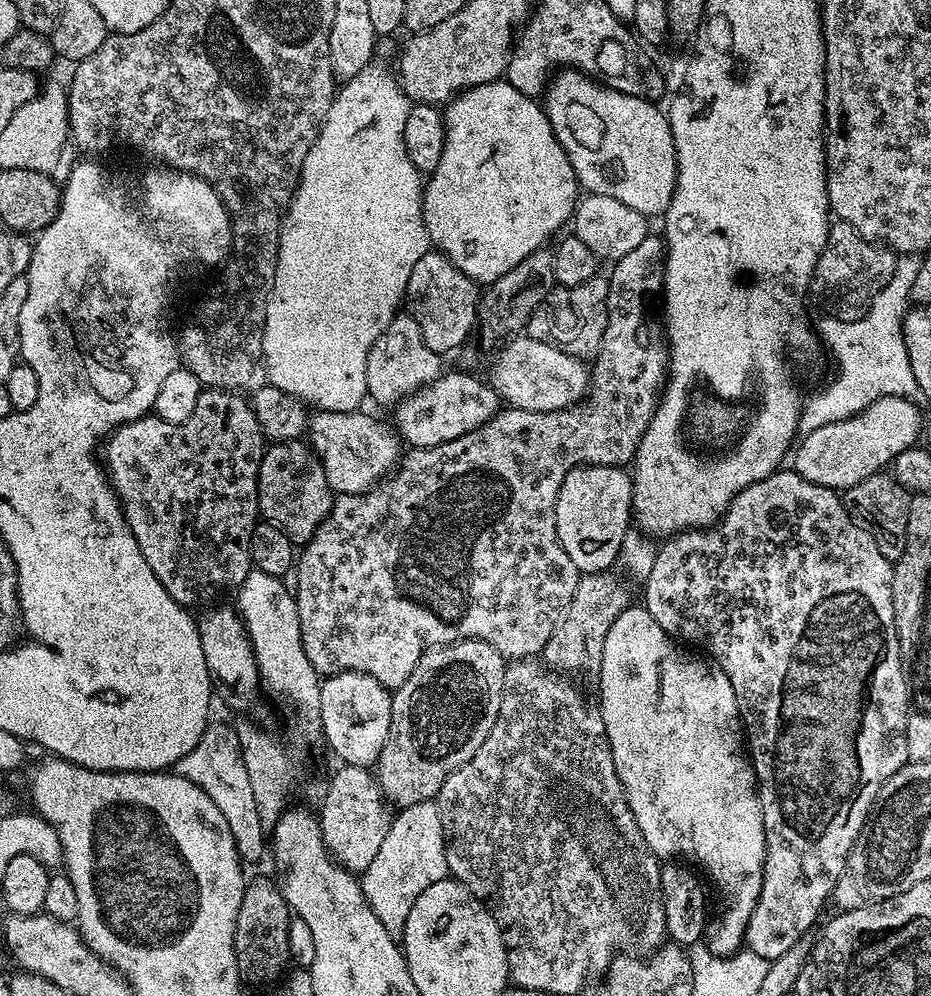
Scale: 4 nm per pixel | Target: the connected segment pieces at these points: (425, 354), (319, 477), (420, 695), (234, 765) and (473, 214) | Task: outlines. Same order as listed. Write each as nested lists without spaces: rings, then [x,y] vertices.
[[[397,314],[390,326],[382,330],[378,342],[370,346],[370,354],[366,358],[368,396],[380,404],[395,406],[412,392],[417,392],[422,386],[434,382],[442,375],[440,360],[441,353],[426,346],[426,338],[422,338],[418,322],[414,322],[414,318],[407,314]]]
[[[303,439],[287,440],[281,444],[265,447],[264,457],[258,470],[260,516],[267,523],[278,526],[278,530],[282,530],[282,534],[286,534],[286,538],[290,538],[294,546],[303,546],[308,543],[308,539],[315,534],[318,526],[322,526],[322,522],[330,514],[333,499],[332,488],[326,482],[326,470],[316,457],[316,453]]]
[[[459,640],[441,648],[430,648],[422,654],[410,678],[391,693],[390,730],[382,746],[382,754],[374,765],[376,782],[384,791],[384,799],[389,805],[401,809],[418,802],[436,800],[446,778],[474,758],[478,746],[486,742],[486,734],[490,734],[498,718],[505,667],[504,656],[484,640]]]
[[[211,721],[203,732],[202,738],[194,750],[184,755],[174,765],[175,775],[182,776],[207,794],[218,806],[222,816],[230,826],[231,836],[235,838],[235,846],[243,863],[258,861],[268,848],[266,826],[258,814],[254,790],[250,785],[250,774],[247,773],[245,759],[241,756],[241,733],[235,731],[224,722]]]
[[[497,78],[494,82],[468,88],[459,95],[452,97],[443,109],[444,114],[444,145],[442,146],[442,158],[438,161],[436,169],[427,177],[426,183],[422,188],[422,199],[424,201],[424,225],[428,231],[428,238],[431,247],[442,253],[462,274],[466,274],[477,285],[487,286],[493,284],[502,274],[510,274],[522,258],[534,254],[534,250],[545,247],[549,243],[548,239],[559,230],[560,227],[567,225],[571,221],[578,203],[578,185],[576,175],[566,158],[566,150],[554,138],[550,122],[546,118],[543,107],[533,97],[522,94],[514,90],[514,86],[508,84],[507,79]]]

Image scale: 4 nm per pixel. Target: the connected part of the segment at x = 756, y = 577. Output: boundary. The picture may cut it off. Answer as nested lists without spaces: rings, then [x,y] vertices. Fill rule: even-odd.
[[[777,470],[770,473],[766,478],[762,478],[750,486],[746,486],[746,490],[742,490],[733,498],[727,510],[724,511],[722,519],[715,526],[709,526],[703,530],[677,532],[675,536],[665,539],[659,545],[656,557],[654,558],[654,570],[650,570],[650,578],[645,580],[642,585],[642,591],[644,591],[642,604],[643,607],[648,609],[649,614],[654,618],[654,622],[658,622],[658,626],[662,626],[662,630],[666,630],[669,636],[675,638],[677,641],[687,642],[689,645],[701,644],[705,648],[703,651],[723,670],[726,678],[730,678],[730,686],[734,686],[734,698],[738,698],[740,719],[746,733],[746,748],[750,753],[752,766],[756,769],[756,779],[760,794],[760,809],[762,810],[762,818],[764,819],[764,877],[762,878],[762,894],[758,898],[758,906],[754,906],[754,914],[750,914],[750,922],[748,923],[748,929],[744,937],[746,939],[746,948],[768,961],[782,958],[782,954],[786,954],[786,950],[790,950],[790,946],[794,946],[794,942],[803,940],[809,935],[808,931],[811,930],[812,923],[819,918],[820,911],[824,908],[824,903],[829,903],[832,892],[836,888],[838,878],[844,872],[844,860],[850,854],[850,850],[854,846],[858,834],[863,830],[864,823],[868,821],[868,814],[872,811],[872,806],[876,802],[876,795],[879,794],[882,786],[895,772],[909,763],[909,758],[906,754],[906,722],[908,721],[910,705],[908,705],[908,680],[904,677],[904,664],[906,664],[906,660],[905,657],[900,655],[900,643],[898,642],[898,634],[894,628],[894,598],[892,597],[893,561],[887,560],[882,554],[882,550],[876,545],[876,537],[872,535],[871,531],[863,523],[857,522],[844,509],[844,501],[835,491],[826,486],[815,485],[814,482],[807,481],[806,478],[800,477],[795,470],[784,471]]]

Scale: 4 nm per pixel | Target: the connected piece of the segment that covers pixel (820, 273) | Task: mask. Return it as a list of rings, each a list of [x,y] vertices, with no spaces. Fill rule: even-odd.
[[[836,220],[828,229],[826,246],[814,266],[811,295],[814,300],[816,296],[817,302],[828,311],[825,313],[831,319],[842,322],[856,320],[859,316],[864,315],[865,310],[872,305],[872,299],[876,297],[878,290],[882,290],[882,286],[886,286],[886,282],[890,282],[896,269],[896,258],[897,253],[893,252],[891,248],[873,244],[872,241],[862,238],[862,234],[858,234],[858,230],[854,230],[854,226],[850,226],[844,220]]]

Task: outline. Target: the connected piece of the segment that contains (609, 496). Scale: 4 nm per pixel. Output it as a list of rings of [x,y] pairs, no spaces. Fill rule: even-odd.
[[[581,464],[566,474],[562,490],[558,490],[558,538],[562,542],[562,550],[566,550],[570,562],[574,562],[582,574],[606,572],[617,563],[620,547],[630,531],[633,516],[632,478],[623,467]]]

